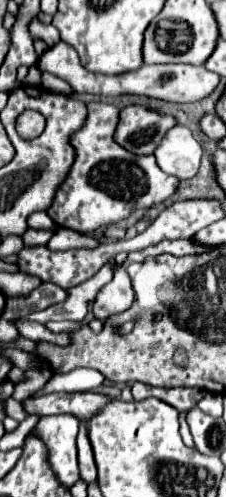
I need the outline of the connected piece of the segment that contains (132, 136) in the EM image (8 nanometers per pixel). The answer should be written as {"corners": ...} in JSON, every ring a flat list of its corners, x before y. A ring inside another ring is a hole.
{"corners":[[126,106,120,110,120,122,114,140,134,154,154,154,166,130,176,124,172,116,146,106]]}

